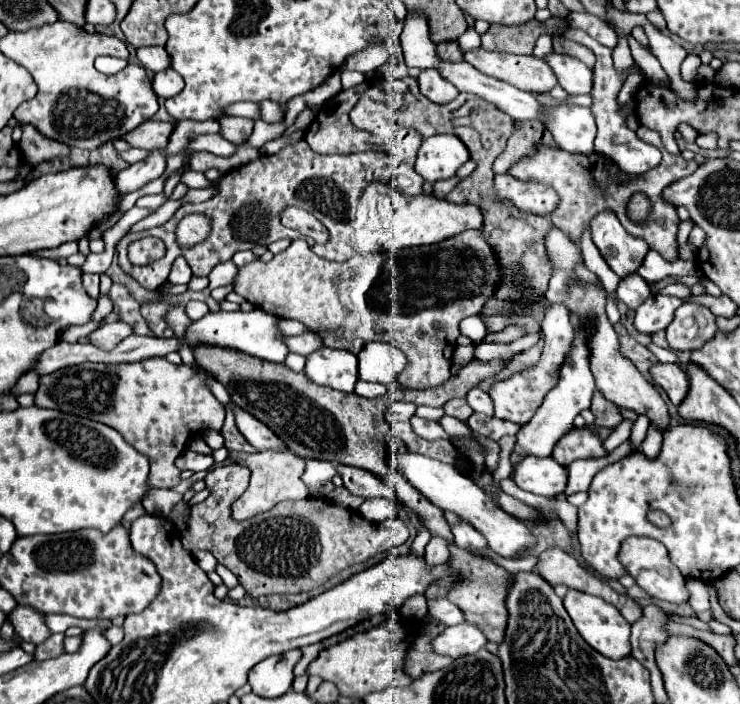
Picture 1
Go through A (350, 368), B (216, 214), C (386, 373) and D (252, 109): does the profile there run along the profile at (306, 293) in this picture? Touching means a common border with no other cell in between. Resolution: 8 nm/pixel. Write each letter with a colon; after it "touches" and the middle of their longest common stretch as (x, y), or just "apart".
A: touches (340, 349)
B: touches (317, 254)
C: touches (394, 346)
D: apart

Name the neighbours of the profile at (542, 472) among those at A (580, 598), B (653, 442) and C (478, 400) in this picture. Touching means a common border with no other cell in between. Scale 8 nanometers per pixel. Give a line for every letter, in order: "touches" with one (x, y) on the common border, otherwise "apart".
A: apart
B: apart
C: apart

